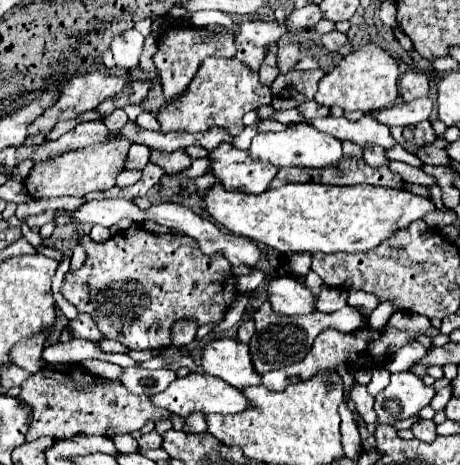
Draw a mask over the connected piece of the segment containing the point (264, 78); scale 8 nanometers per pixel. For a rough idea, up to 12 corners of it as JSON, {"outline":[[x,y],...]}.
{"outline":[[270,47],[266,61],[258,75],[260,83],[270,87],[276,79],[276,69],[272,67],[272,55],[276,47]]}

